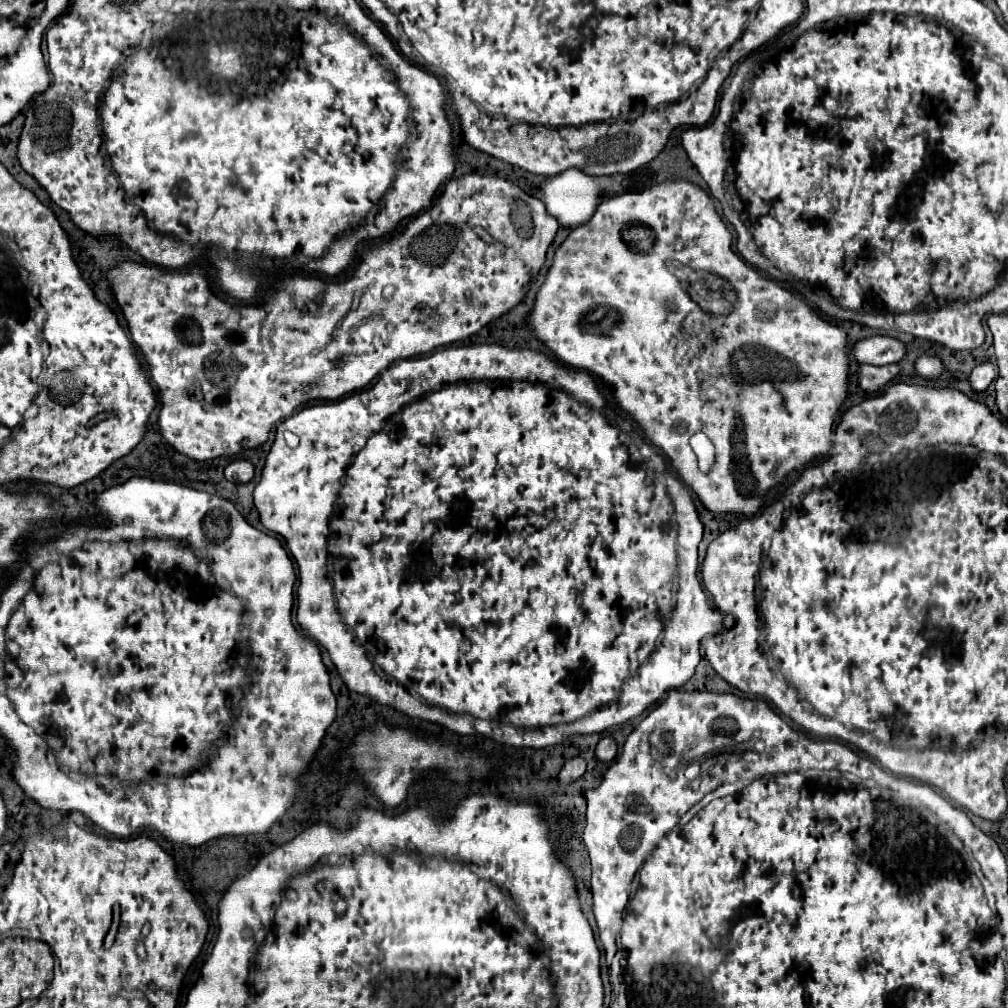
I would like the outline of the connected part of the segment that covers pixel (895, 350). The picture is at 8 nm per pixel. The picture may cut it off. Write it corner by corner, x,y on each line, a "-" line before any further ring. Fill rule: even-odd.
866,337
854,343
852,355
858,363
890,365
898,363
906,353
906,345
892,337

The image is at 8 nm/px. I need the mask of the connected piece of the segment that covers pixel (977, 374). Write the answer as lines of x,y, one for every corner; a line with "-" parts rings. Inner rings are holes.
982,363
982,365
978,365
978,367
972,369
968,381
970,381
972,389
976,389
976,391
984,391
984,389
994,381
994,377
996,377
996,369
994,369
994,365
990,365
990,363

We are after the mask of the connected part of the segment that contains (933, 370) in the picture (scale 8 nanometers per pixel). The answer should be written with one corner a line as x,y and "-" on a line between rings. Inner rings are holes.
920,355
914,361
914,369
916,369
916,373
920,373
922,377
928,377
928,379
934,379
936,375
940,375
944,371
942,361
932,355

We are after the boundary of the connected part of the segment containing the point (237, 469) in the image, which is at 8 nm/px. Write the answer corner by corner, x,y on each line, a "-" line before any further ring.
238,459
238,461
232,461
226,469
224,469
224,475
228,481
232,483
248,483
252,481
254,477
254,467
250,461
244,461
244,459

